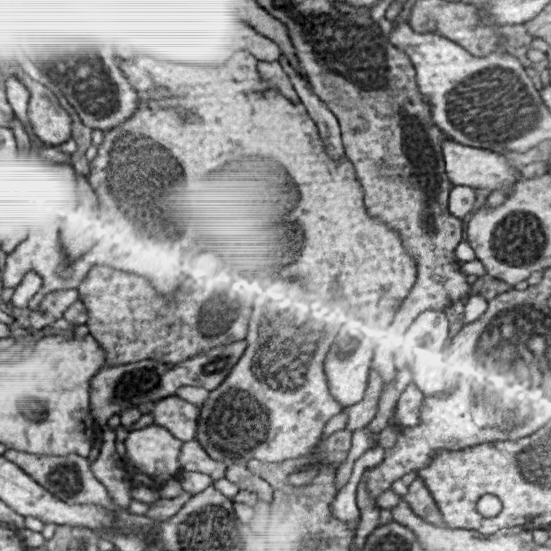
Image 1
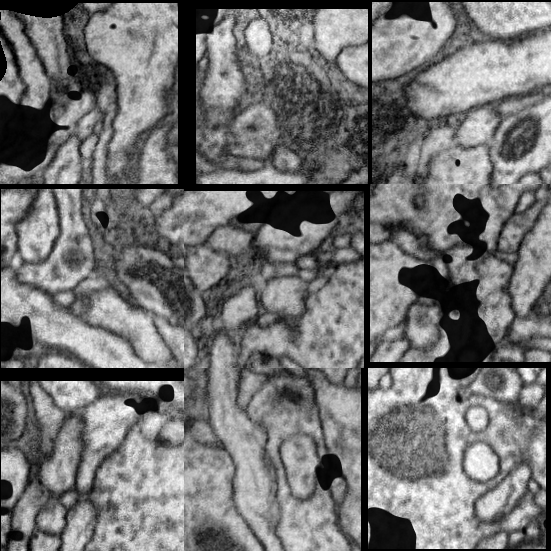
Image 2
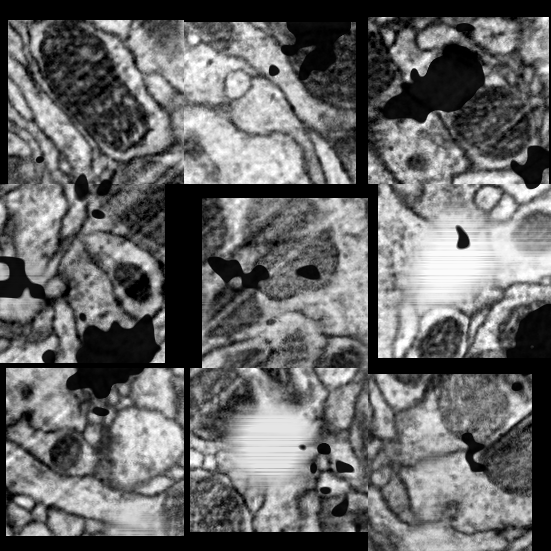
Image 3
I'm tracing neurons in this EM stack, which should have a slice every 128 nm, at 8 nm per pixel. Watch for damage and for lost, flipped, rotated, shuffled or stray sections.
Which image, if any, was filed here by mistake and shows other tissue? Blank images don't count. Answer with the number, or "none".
2

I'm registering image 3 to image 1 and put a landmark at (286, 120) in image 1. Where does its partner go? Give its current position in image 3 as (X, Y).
(284, 146)

